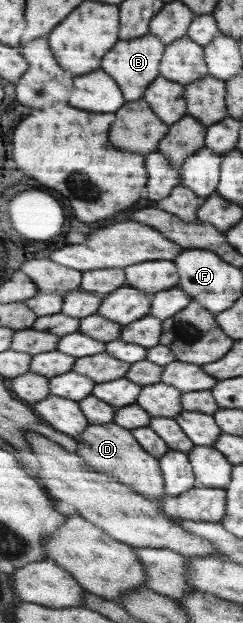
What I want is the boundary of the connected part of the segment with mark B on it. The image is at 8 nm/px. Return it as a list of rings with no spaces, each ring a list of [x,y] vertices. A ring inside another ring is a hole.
[[[151,34],[131,41],[121,40],[121,46],[105,58],[105,66],[101,66],[101,70],[113,74],[113,78],[121,82],[121,90],[125,90],[125,98],[129,98],[129,102],[139,100],[148,86],[160,77],[160,61],[165,48],[167,46]]]

